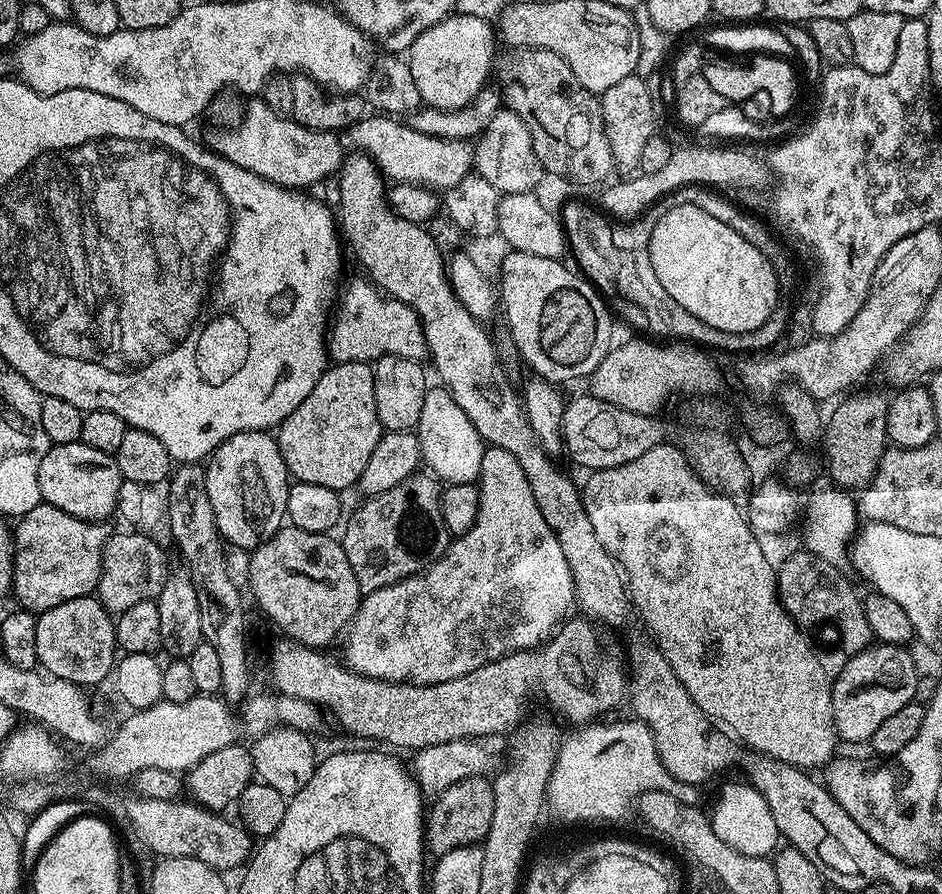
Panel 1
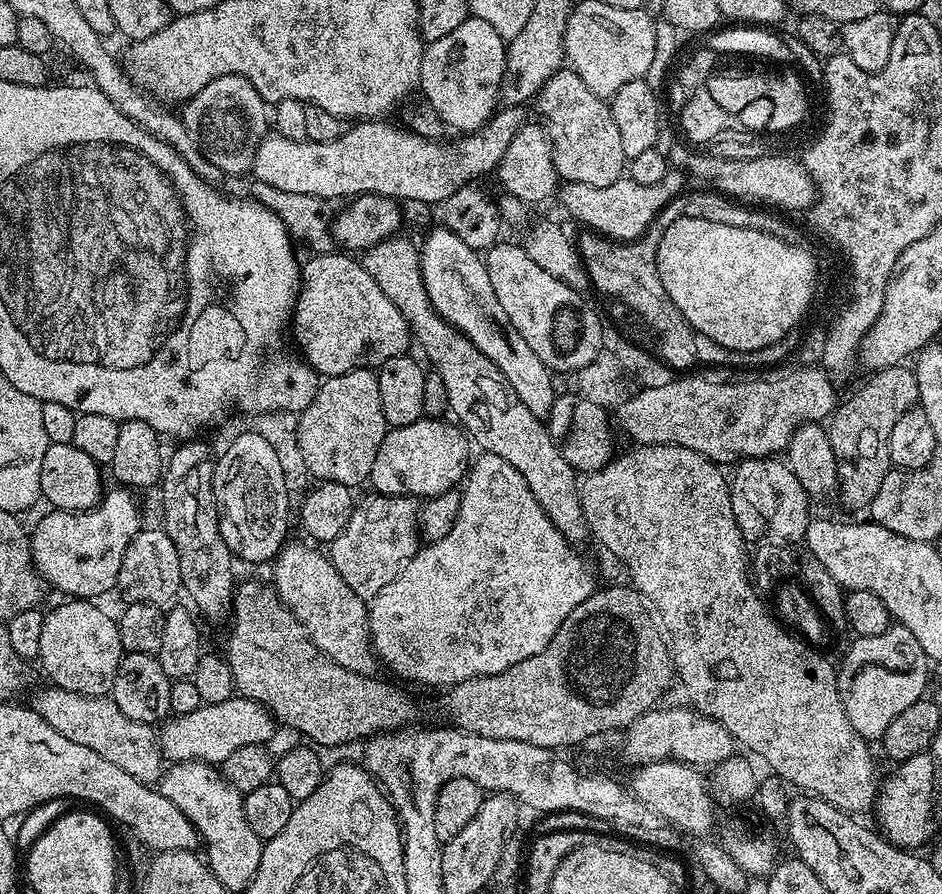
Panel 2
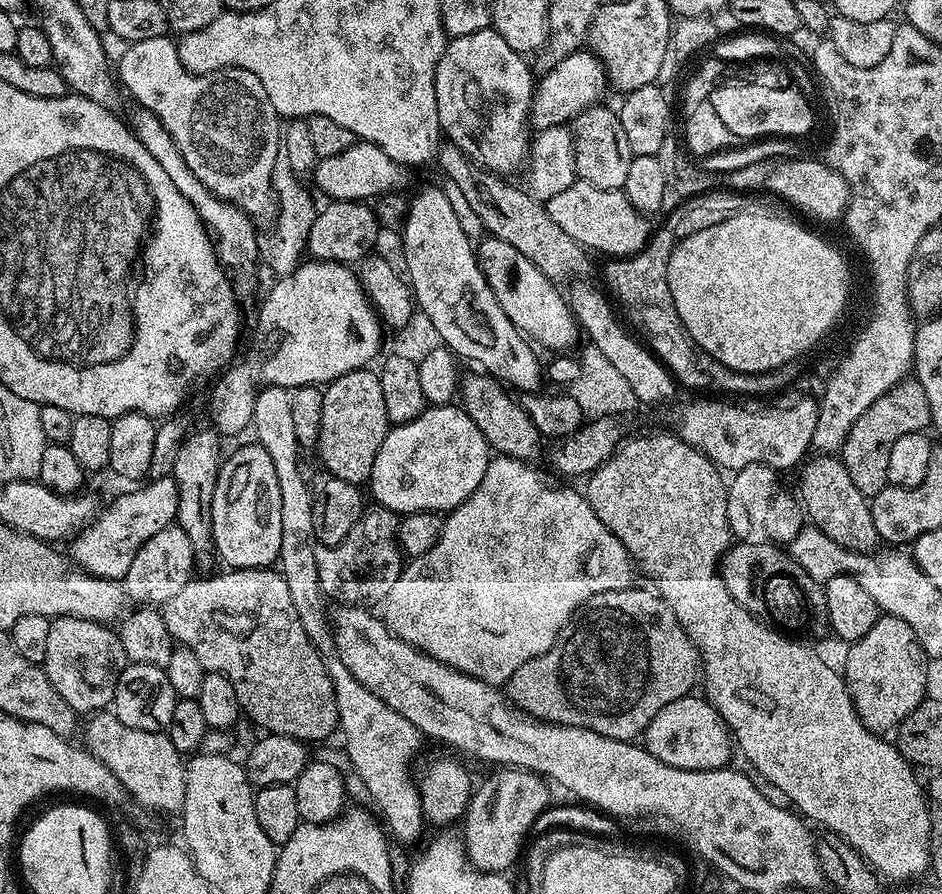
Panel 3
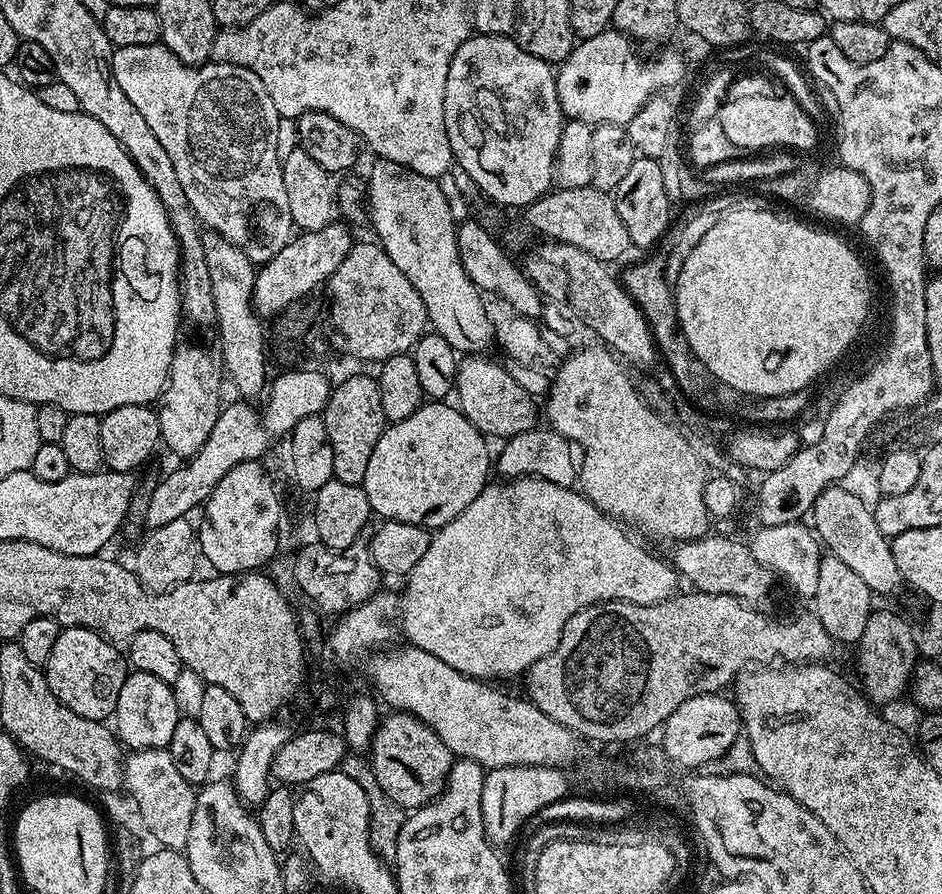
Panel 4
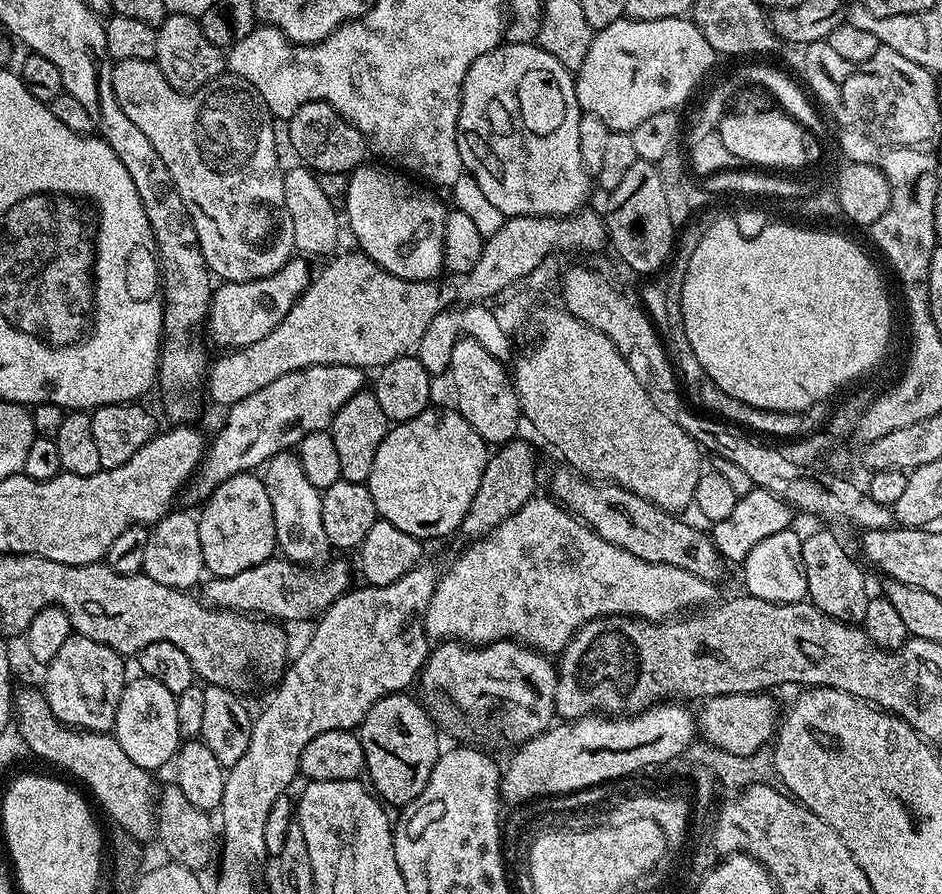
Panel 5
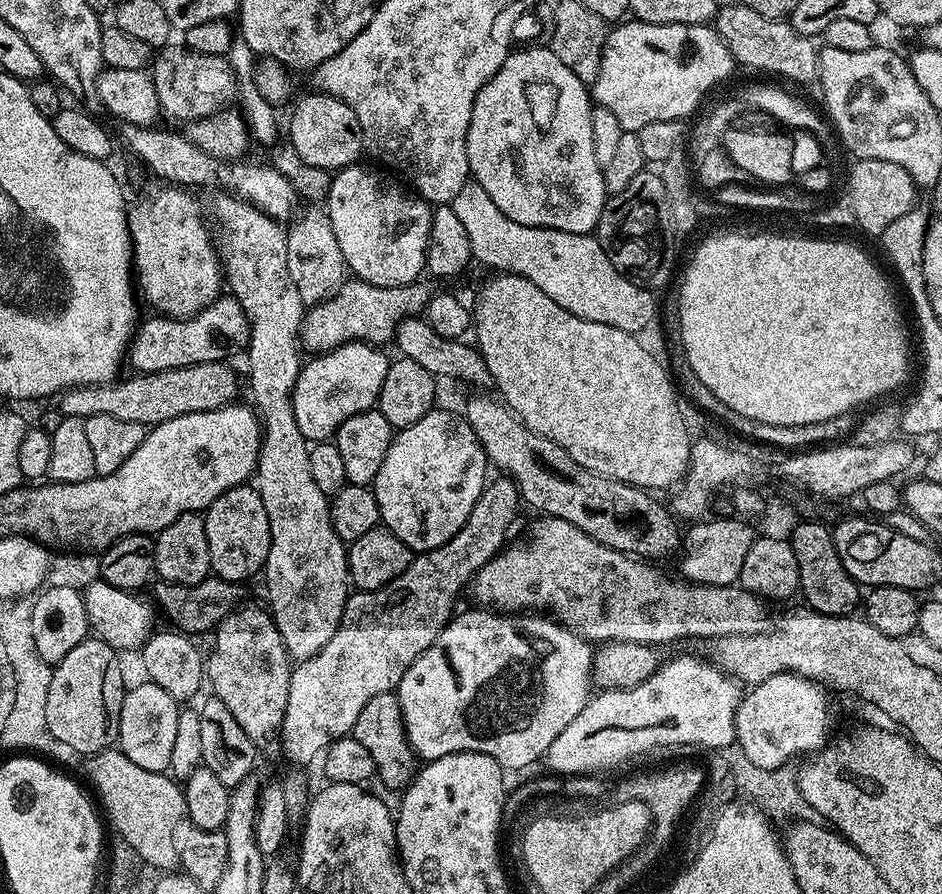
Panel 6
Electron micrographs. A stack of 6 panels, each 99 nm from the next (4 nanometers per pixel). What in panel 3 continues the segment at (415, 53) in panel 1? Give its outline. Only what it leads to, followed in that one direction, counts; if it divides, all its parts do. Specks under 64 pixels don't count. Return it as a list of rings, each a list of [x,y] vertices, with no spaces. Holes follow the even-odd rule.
[[[489,26],[474,34],[451,37],[445,43],[444,53],[434,74],[434,98],[438,102],[441,133],[484,171],[495,172],[497,176],[505,178],[525,167],[530,147],[528,111],[532,105],[534,76],[532,80],[533,69],[530,64],[528,69],[524,60],[527,59],[521,53],[510,50],[495,28]]]

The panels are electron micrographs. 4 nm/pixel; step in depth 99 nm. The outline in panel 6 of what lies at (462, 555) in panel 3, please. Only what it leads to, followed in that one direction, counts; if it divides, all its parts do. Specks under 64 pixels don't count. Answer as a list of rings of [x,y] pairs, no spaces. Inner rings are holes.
[[[544,516],[538,520],[540,521],[533,526],[529,540],[524,540],[521,544],[509,543],[485,562],[472,577],[470,593],[480,603],[477,605],[491,606],[504,614],[520,614],[525,610],[551,610],[559,623],[589,642],[621,640],[653,646],[672,644],[675,640],[711,642],[719,636],[758,634],[769,627],[770,616],[768,620],[768,612],[764,609],[765,601],[745,588],[736,584],[693,584],[675,575],[667,576],[656,569],[659,567],[643,559],[608,548],[562,518]]]

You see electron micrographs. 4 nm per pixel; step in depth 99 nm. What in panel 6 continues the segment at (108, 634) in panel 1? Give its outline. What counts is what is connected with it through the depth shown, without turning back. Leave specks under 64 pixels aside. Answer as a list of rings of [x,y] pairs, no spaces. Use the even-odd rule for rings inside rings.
[[[89,638],[74,646],[74,650],[70,650],[70,654],[52,669],[46,697],[46,726],[54,738],[69,745],[80,758],[91,758],[97,752],[105,752],[119,741],[120,711],[126,691],[119,658],[117,649]]]

